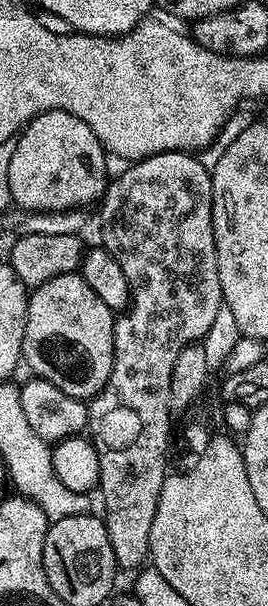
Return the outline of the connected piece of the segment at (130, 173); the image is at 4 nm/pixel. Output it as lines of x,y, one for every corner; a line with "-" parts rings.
162,152
147,156
144,160
136,160
119,177
112,179
107,185
107,191
103,194
101,207
103,207
103,240
102,247
107,249
113,258
117,258
117,266
125,272
129,303
125,311
115,317
115,329
113,330
113,370
109,374
109,380
96,396
92,396
87,404
87,426
89,439
95,445
97,458
100,460
100,476
97,487
98,494
103,495
103,509
101,515
107,526
109,534
109,546
113,546
116,565
120,569
138,569
142,560
148,559
151,547
149,546
149,529
153,526
153,514
157,514
158,496
161,494
162,484
169,475
167,468
167,447
171,444
171,379
173,378
173,366
177,362
177,354
185,346
194,342
202,341
206,336
209,326
213,326
213,318
217,318
217,310
225,307
223,291
221,290
221,278
217,274
217,250
213,238
213,194
211,193
211,173
202,165
198,155
189,152

